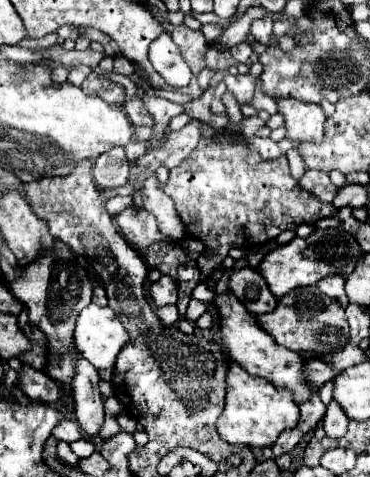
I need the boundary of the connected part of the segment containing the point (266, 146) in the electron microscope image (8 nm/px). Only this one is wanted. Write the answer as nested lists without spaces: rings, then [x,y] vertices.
[[[250,137],[246,139],[246,143],[260,151],[260,155],[264,159],[274,159],[280,155],[286,155],[288,149],[296,149],[300,145],[300,141],[290,141],[290,139],[282,139],[282,141],[272,141],[272,139],[258,139],[258,137]]]

